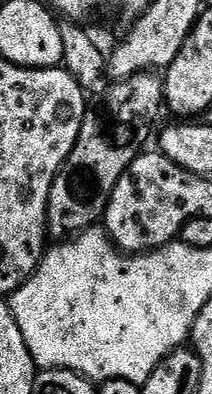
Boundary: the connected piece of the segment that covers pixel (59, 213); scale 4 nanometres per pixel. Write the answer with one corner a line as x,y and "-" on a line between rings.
156,72
136,73
125,81
113,81
110,89
101,97
97,106
86,108
83,127
79,131
79,139
75,139
75,147
71,147
71,155
65,160
59,176
51,183
51,195
47,203
47,233
53,239
72,239
85,230
94,228
104,218
105,209
109,206
111,195
115,191
117,181
131,167
134,159
141,156
149,136
153,133
153,124
157,121
165,100
165,87
162,78

